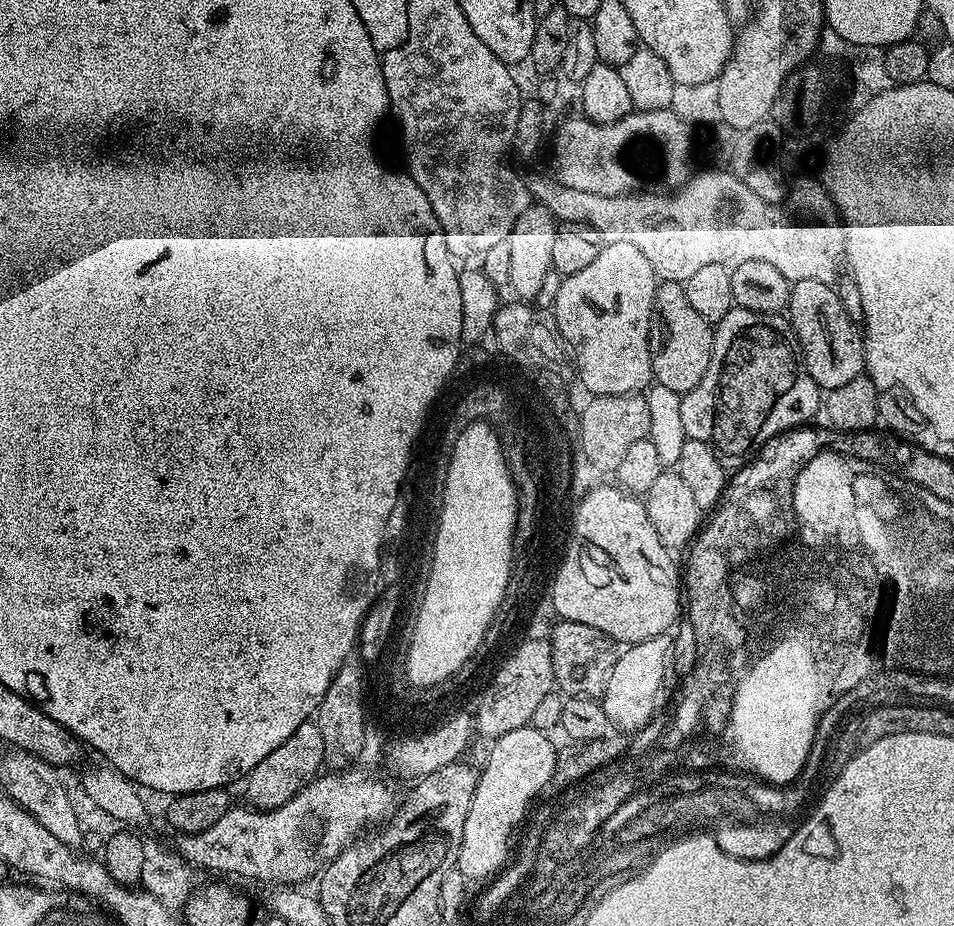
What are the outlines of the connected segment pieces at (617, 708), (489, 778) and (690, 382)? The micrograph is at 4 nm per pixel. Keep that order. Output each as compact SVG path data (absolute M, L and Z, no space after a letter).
M662 635L627 645L617 655L614 674L610 674L610 682L602 697L606 718L610 718L613 729L625 734L635 734L653 723L656 716L656 698L664 680L664 659L668 660L672 651L673 646Z
M531 726L510 730L506 734L495 737L491 741L492 749L488 752L488 761L484 764L484 769L479 769L476 778L476 789L474 790L474 802L470 802L470 814L468 827L465 831L464 852L459 853L458 865L468 882L474 880L484 880L488 882L493 879L503 869L505 861L505 841L508 831L519 820L524 806L532 793L540 792L542 785L551 782L554 774L557 745L552 745L553 737L547 732L540 732Z
M665 280L656 285L656 307L654 309L654 331L652 342L652 379L678 393L689 392L702 382L706 366L710 366L713 325L694 311L686 302L683 283Z

